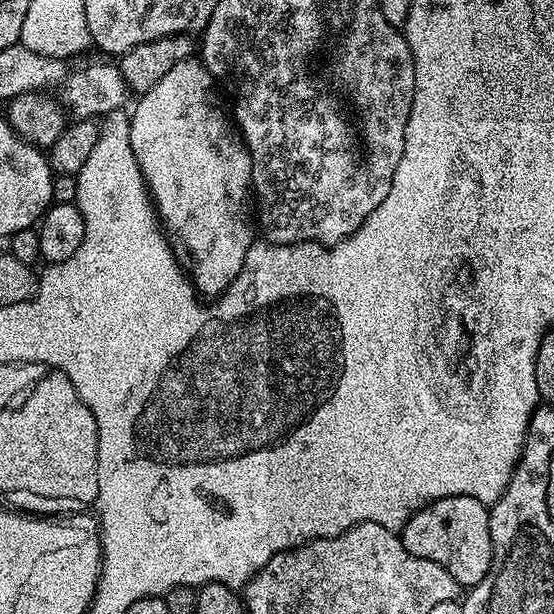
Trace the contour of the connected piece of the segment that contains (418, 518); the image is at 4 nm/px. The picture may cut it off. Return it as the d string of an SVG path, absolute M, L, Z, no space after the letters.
M461 493L456 497L435 499L421 511L411 514L400 532L400 538L408 553L421 559L436 561L448 573L452 573L454 580L463 588L475 587L488 573L492 565L492 533L490 532L490 507L480 502L476 497L464 497Z

